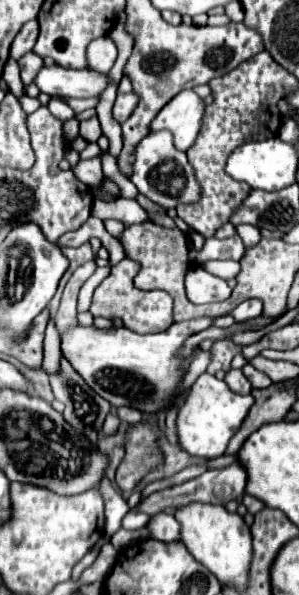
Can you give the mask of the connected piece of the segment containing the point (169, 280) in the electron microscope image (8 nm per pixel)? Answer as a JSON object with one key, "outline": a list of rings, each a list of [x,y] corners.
{"outline":[[[146,220],[142,224],[128,226],[122,234],[122,244],[124,244],[126,256],[132,258],[132,260],[138,260],[138,264],[142,266],[140,274],[134,278],[136,288],[168,292],[174,300],[174,322],[194,320],[194,318],[200,318],[200,316],[212,316],[212,318],[222,316],[222,318],[216,318],[212,322],[212,326],[218,326],[218,328],[228,328],[236,322],[232,316],[224,316],[224,314],[234,310],[242,300],[248,298],[248,294],[242,296],[242,298],[232,296],[230,300],[224,300],[224,302],[218,302],[218,304],[204,304],[204,306],[196,306],[196,304],[192,306],[190,300],[186,300],[182,280],[184,280],[186,268],[190,268],[190,260],[188,260],[188,242],[186,242],[186,236],[184,236],[182,230],[168,230],[168,228],[162,228],[162,226],[154,224],[152,220]]]}

